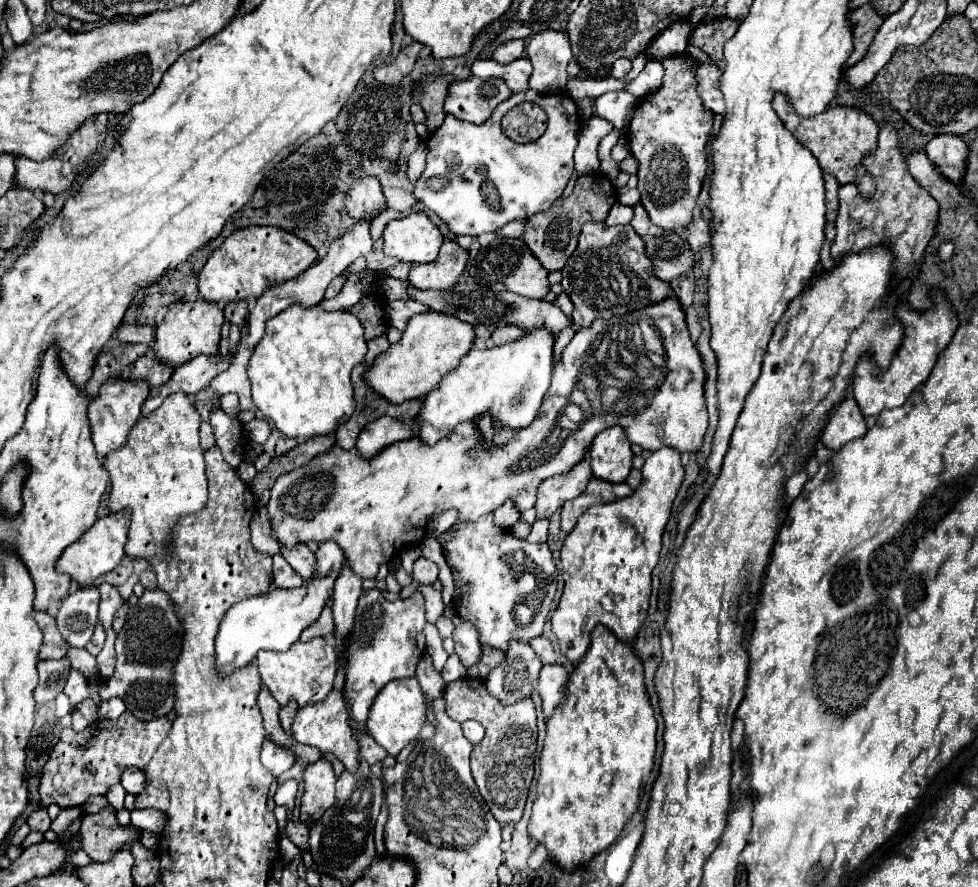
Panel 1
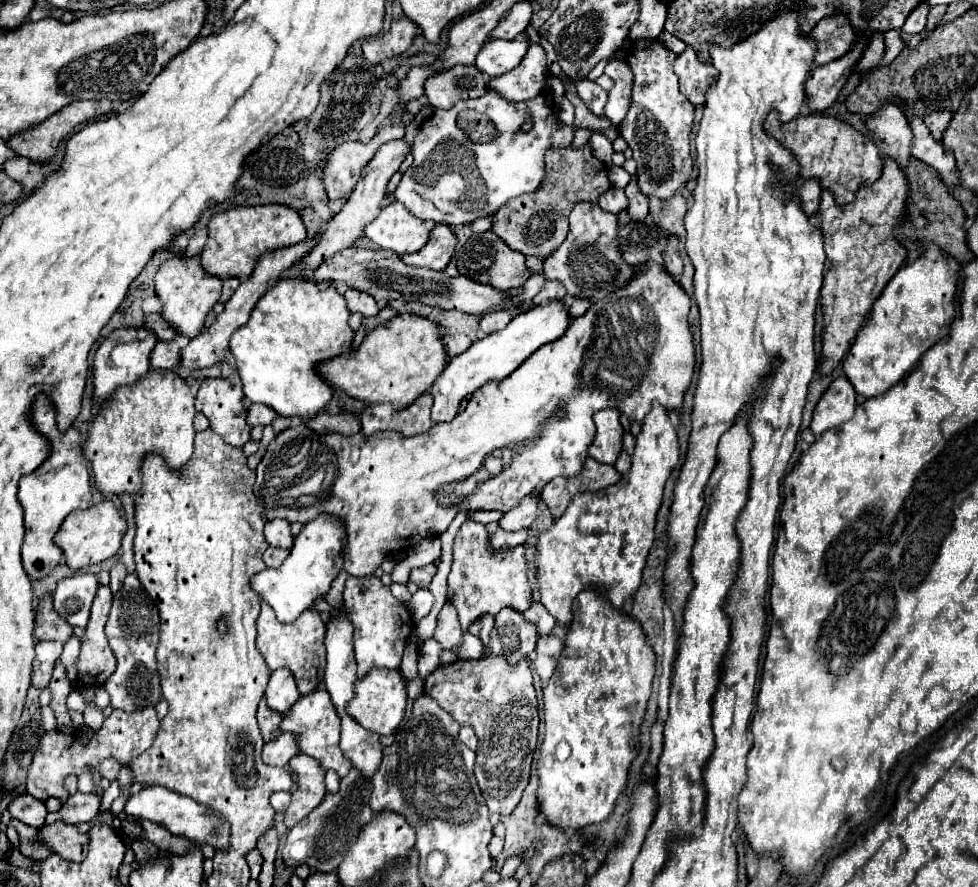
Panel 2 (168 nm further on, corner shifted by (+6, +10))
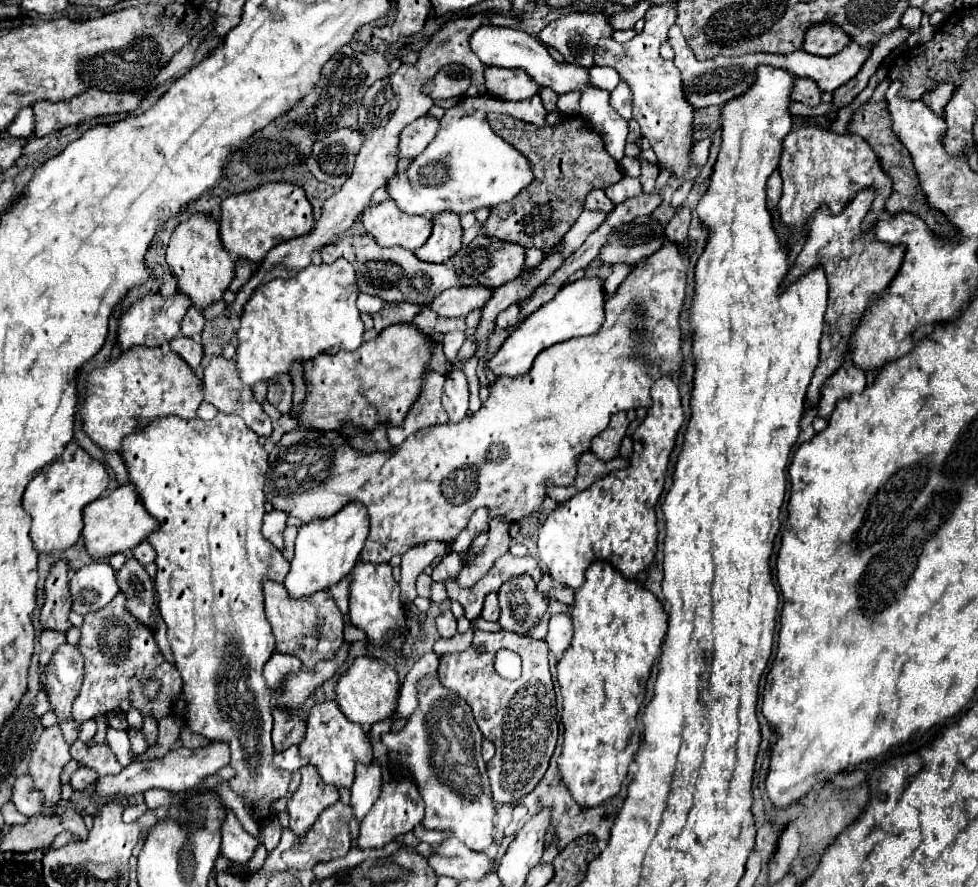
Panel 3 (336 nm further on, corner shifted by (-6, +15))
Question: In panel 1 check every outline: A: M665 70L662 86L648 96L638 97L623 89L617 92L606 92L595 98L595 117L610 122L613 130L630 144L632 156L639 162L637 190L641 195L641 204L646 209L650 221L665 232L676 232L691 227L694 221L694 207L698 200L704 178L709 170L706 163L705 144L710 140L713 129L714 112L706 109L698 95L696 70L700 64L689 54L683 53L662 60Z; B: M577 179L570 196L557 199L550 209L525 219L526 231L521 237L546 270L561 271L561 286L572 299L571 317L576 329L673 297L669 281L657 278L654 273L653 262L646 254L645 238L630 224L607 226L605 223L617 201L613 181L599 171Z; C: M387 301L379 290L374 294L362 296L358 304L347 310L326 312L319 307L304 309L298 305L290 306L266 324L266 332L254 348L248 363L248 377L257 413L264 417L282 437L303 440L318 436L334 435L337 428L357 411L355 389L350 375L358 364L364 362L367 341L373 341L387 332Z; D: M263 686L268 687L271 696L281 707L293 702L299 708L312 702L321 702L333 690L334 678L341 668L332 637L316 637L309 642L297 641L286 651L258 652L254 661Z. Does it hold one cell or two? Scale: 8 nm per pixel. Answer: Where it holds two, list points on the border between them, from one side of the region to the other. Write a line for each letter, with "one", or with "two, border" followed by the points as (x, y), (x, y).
A: two, border (641, 97), (629, 122), (625, 137)
B: two, border (604, 223), (601, 221), (586, 222), (581, 227), (577, 245), (561, 270)
C: two, border (346, 310), (361, 324), (363, 337), (367, 340)
D: one

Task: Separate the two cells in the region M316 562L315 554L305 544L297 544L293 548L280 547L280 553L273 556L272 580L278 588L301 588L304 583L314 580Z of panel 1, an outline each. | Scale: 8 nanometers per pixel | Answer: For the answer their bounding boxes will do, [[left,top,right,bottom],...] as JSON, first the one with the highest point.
[[279,544,317,583],[273,554,304,588]]

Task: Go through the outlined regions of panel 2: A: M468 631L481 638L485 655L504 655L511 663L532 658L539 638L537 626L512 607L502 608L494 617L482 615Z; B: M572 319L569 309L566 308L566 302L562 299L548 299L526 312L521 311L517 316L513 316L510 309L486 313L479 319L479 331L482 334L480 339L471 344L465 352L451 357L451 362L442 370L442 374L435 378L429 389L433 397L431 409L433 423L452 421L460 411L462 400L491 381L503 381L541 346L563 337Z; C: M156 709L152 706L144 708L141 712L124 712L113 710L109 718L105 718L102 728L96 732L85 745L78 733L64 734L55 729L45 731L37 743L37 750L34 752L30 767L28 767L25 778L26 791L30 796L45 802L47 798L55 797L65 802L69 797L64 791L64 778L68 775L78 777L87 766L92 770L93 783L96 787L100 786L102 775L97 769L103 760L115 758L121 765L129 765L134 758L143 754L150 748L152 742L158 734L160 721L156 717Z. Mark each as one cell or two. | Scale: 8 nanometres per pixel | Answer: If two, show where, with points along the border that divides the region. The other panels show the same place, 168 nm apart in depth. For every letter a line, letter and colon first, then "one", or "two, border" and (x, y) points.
A: two, border (494, 617), (490, 631), (487, 645)
B: two, border (513, 316), (502, 329), (482, 336)
C: one

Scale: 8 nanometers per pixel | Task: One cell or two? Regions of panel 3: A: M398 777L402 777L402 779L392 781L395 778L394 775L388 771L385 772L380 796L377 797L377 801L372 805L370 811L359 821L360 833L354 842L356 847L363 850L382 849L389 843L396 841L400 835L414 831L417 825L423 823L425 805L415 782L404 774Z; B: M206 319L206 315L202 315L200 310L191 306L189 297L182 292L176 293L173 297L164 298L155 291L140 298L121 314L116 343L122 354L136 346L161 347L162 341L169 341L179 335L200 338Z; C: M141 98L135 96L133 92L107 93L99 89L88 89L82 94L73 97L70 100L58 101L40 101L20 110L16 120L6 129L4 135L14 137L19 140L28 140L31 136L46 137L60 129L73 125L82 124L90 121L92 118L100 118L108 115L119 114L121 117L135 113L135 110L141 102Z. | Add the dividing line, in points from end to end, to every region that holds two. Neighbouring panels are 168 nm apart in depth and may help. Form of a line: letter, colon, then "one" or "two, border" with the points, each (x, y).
A: one
B: two, border (190, 306), (181, 318), (180, 334)
C: two, border (31, 107), (34, 117), (33, 135)

